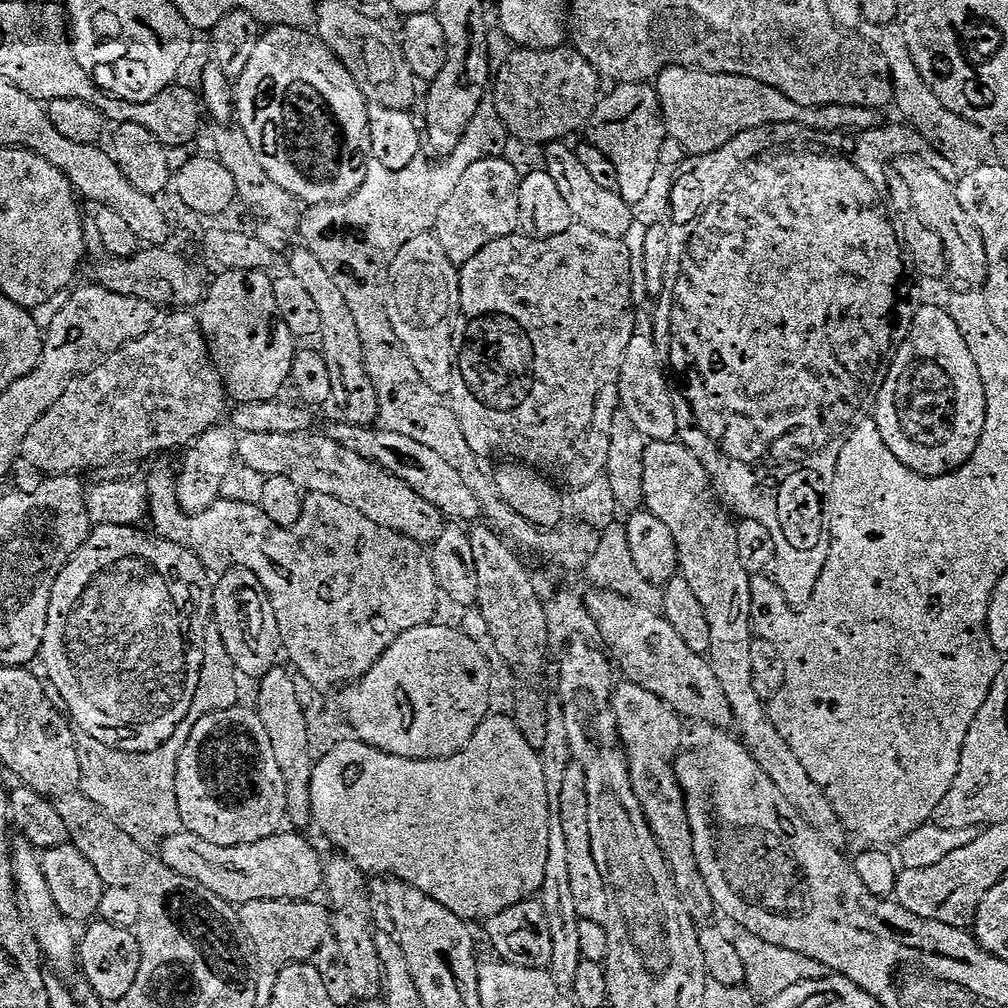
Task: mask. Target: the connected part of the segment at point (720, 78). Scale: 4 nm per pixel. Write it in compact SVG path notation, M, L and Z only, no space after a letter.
M667 68L654 81L660 115L667 135L672 136L692 158L710 156L738 134L771 124L797 124L815 132L825 131L825 109L798 106L786 94L754 78L700 72L697 68Z

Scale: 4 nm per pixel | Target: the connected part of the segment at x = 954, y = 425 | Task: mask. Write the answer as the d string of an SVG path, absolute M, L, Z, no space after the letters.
M931 302L925 303L923 306L925 308L917 310L916 317L912 320L912 329L909 330L908 337L901 344L899 341L898 347L895 349L894 355L891 357L890 363L879 381L878 391L874 396L874 404L876 400L874 419L878 434L882 438L882 442L886 444L886 450L890 450L890 454L894 454L894 458L898 458L898 462L902 462L902 466L906 466L923 476L947 476L949 472L956 471L957 468L962 467L972 457L978 442L982 438L984 427L986 426L986 390L982 386L982 378L978 378L978 366L974 366L974 358L966 347L966 341L962 338L962 334L958 334L958 326L954 322L954 318L950 318L950 314L946 314L944 308Z

